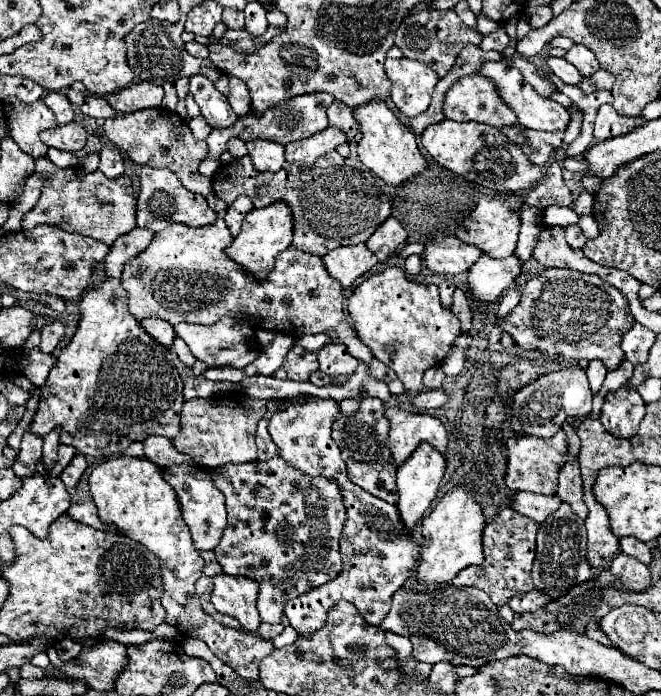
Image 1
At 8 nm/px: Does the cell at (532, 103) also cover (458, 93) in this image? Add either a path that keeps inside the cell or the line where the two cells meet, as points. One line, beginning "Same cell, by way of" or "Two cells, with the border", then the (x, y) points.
Two cells, with the border (480, 73), (490, 78), (492, 83), (497, 84), (501, 98), (513, 109), (514, 115), (517, 115), (518, 123)

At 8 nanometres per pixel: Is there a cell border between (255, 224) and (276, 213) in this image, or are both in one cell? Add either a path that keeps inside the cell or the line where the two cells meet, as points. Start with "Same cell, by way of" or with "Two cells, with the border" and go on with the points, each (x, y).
Same cell, by way of (263, 217)

